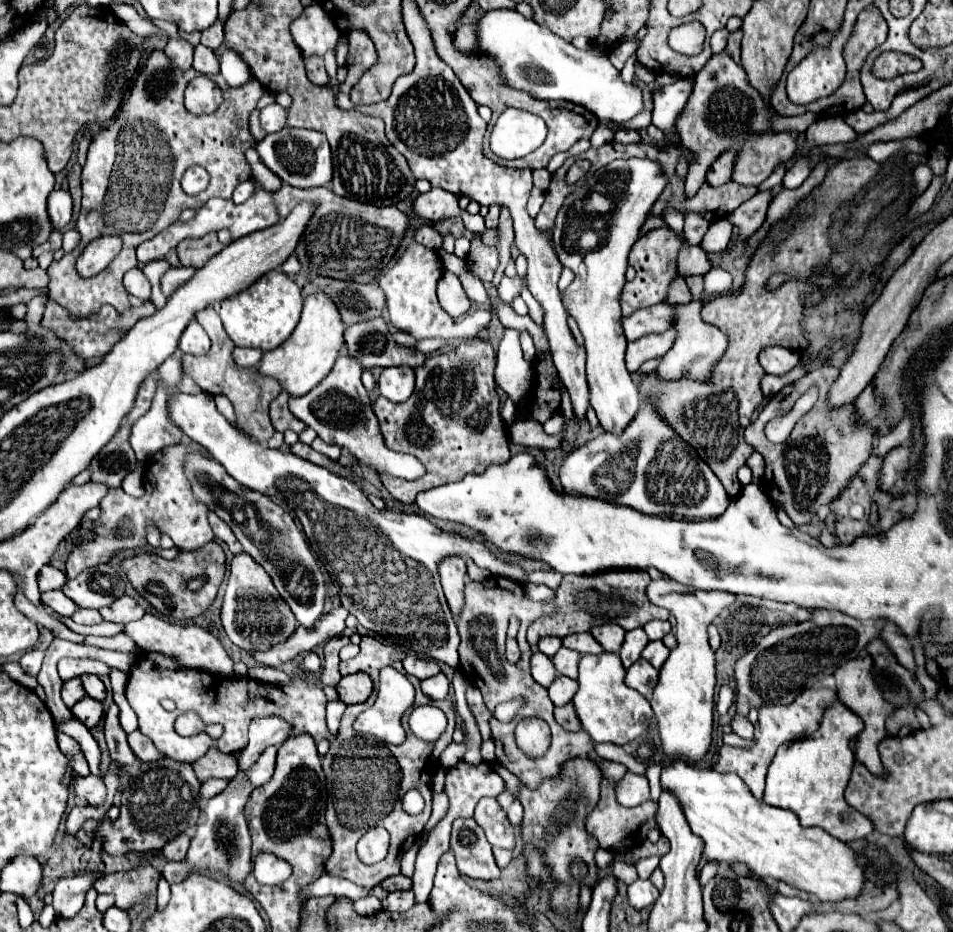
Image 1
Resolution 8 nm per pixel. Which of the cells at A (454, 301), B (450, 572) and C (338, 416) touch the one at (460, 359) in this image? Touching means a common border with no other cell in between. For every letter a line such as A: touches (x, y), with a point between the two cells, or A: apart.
A: apart
B: apart
C: touches (397, 451)

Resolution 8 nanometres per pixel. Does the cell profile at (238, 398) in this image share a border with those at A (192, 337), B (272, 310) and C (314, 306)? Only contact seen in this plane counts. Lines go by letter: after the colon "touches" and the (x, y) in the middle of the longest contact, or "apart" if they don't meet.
A: touches (209, 338)
B: touches (225, 329)
C: touches (269, 377)

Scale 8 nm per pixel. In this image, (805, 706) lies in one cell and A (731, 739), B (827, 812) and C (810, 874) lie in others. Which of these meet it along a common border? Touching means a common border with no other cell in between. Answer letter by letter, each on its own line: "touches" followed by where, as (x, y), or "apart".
A: touches (738, 746)
B: touches (791, 741)
C: touches (742, 779)

